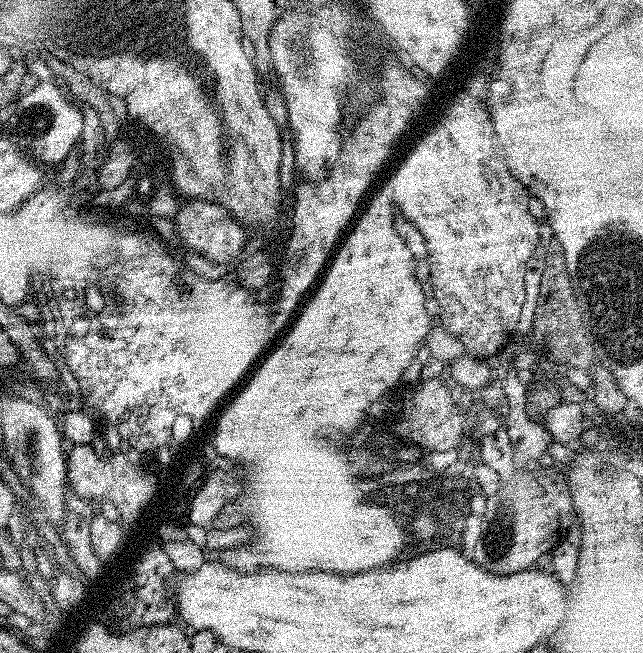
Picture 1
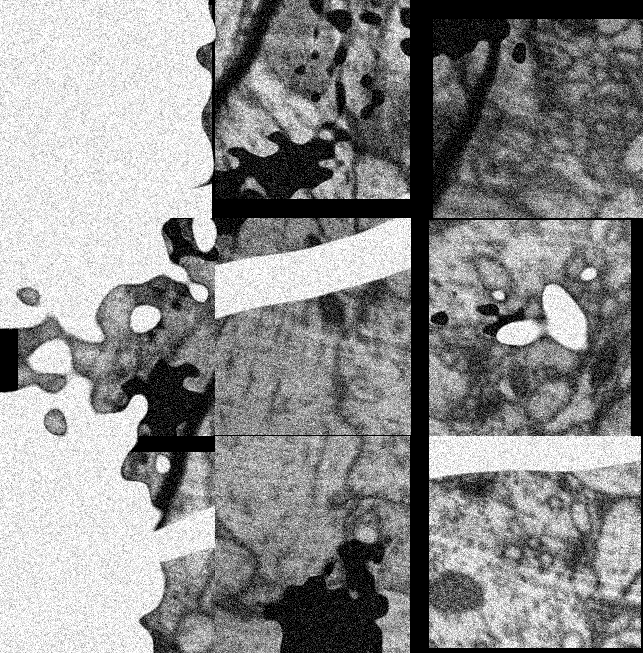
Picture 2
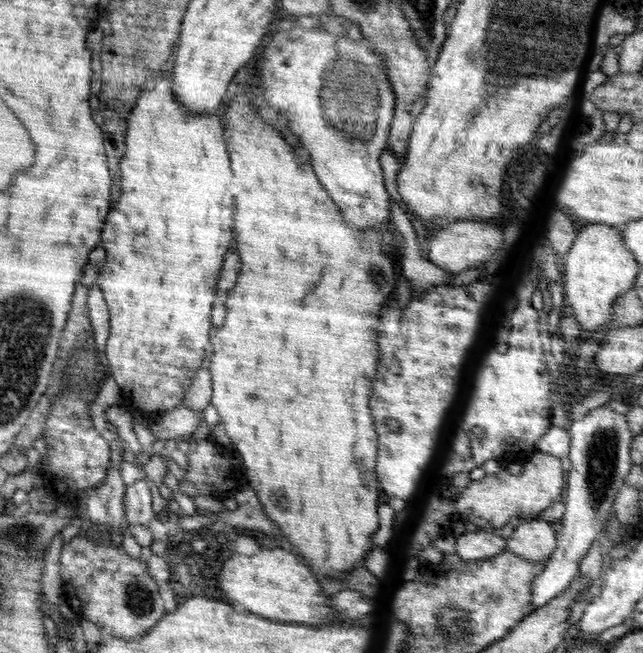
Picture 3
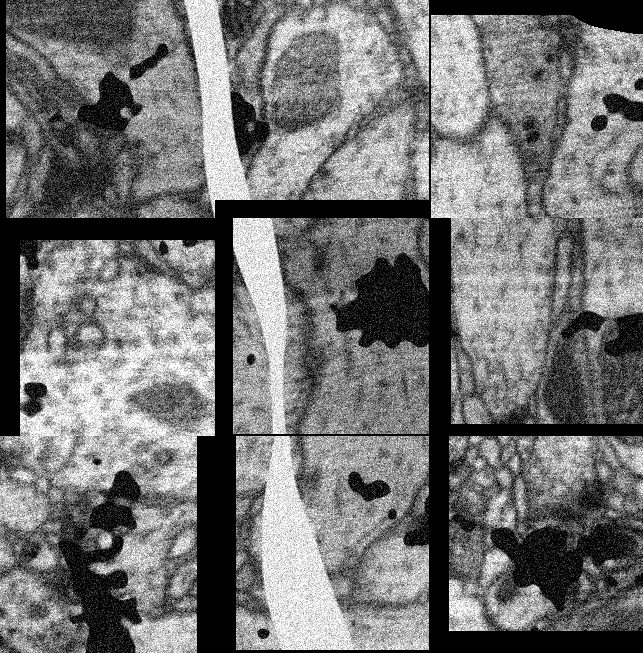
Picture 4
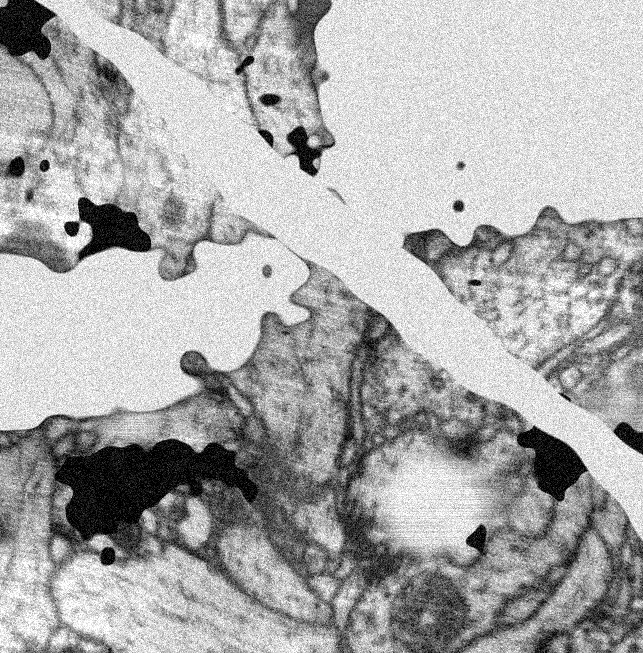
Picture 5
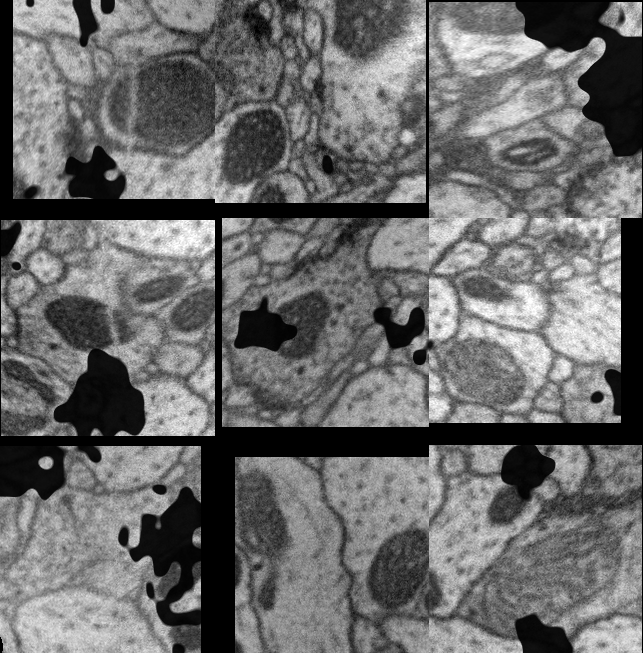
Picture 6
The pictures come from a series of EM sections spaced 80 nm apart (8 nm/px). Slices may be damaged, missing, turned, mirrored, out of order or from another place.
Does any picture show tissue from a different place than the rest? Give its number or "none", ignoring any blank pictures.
6

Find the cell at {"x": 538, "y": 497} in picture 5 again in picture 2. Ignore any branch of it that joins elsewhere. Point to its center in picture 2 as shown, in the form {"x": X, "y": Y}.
{"x": 549, "y": 397}

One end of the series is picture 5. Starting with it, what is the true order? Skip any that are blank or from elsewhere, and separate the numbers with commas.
5, 1, 3, 4, 2

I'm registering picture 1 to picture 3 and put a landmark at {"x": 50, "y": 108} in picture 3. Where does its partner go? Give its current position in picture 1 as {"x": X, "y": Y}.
{"x": 558, "y": 42}

